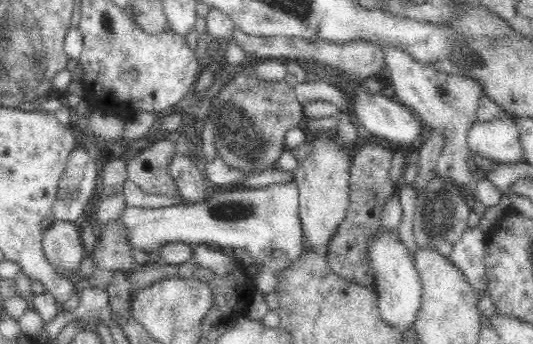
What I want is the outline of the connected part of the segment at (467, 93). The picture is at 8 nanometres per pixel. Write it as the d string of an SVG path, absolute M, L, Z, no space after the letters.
M390 44L379 45L384 55L385 65L390 69L390 79L394 85L395 97L406 108L409 108L427 130L436 130L444 135L444 147L433 169L434 178L449 178L470 199L476 199L486 208L500 203L501 192L491 183L475 173L470 165L469 144L467 133L473 123L477 121L476 111L480 105L482 87L477 80L467 76L453 75L436 70L430 63L420 62L412 58L404 48Z

